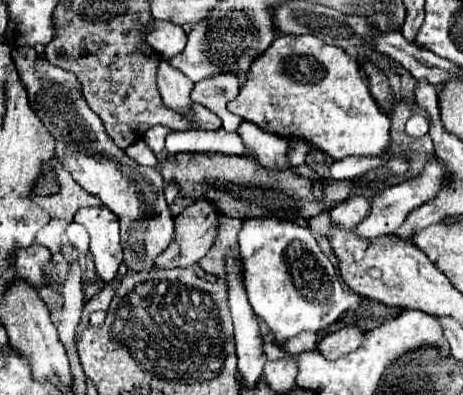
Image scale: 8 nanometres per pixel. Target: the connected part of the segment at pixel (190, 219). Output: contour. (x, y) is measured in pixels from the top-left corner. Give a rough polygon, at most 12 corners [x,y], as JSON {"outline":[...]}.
{"outline":[[194,200],[174,218],[156,268],[186,268],[208,254],[220,210]]}

